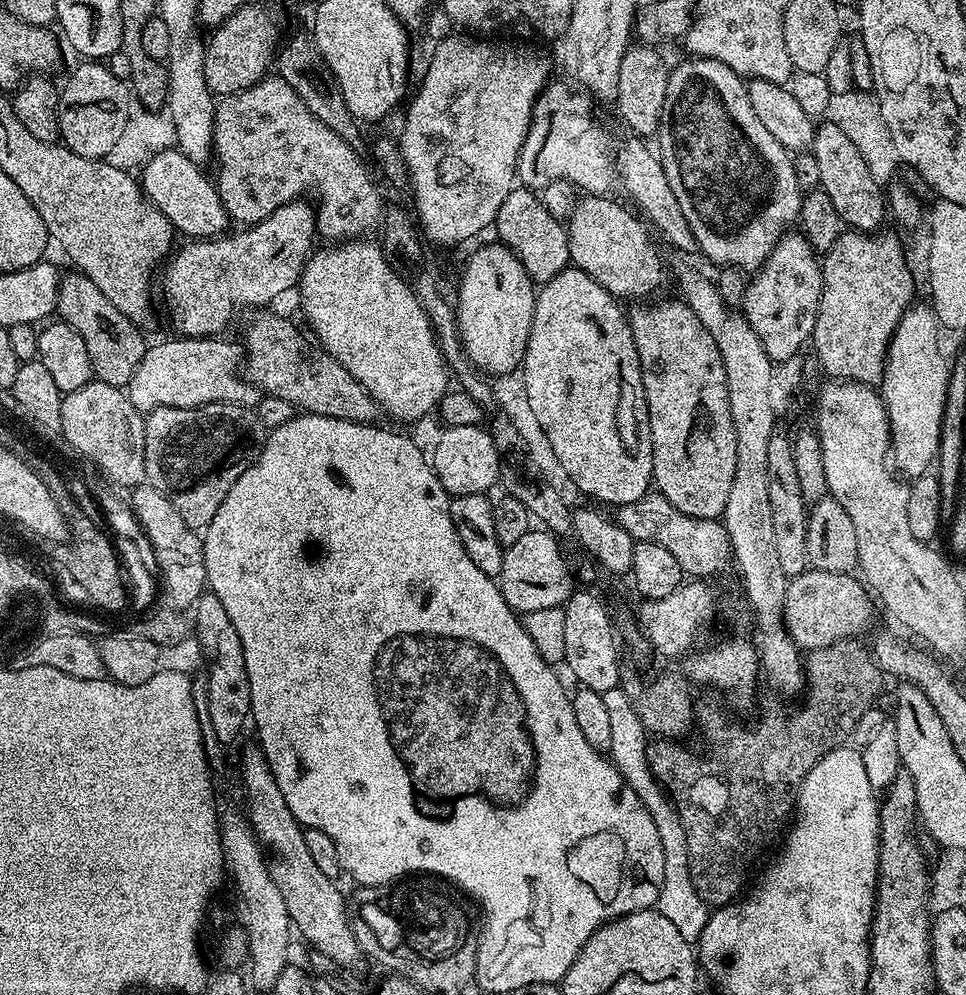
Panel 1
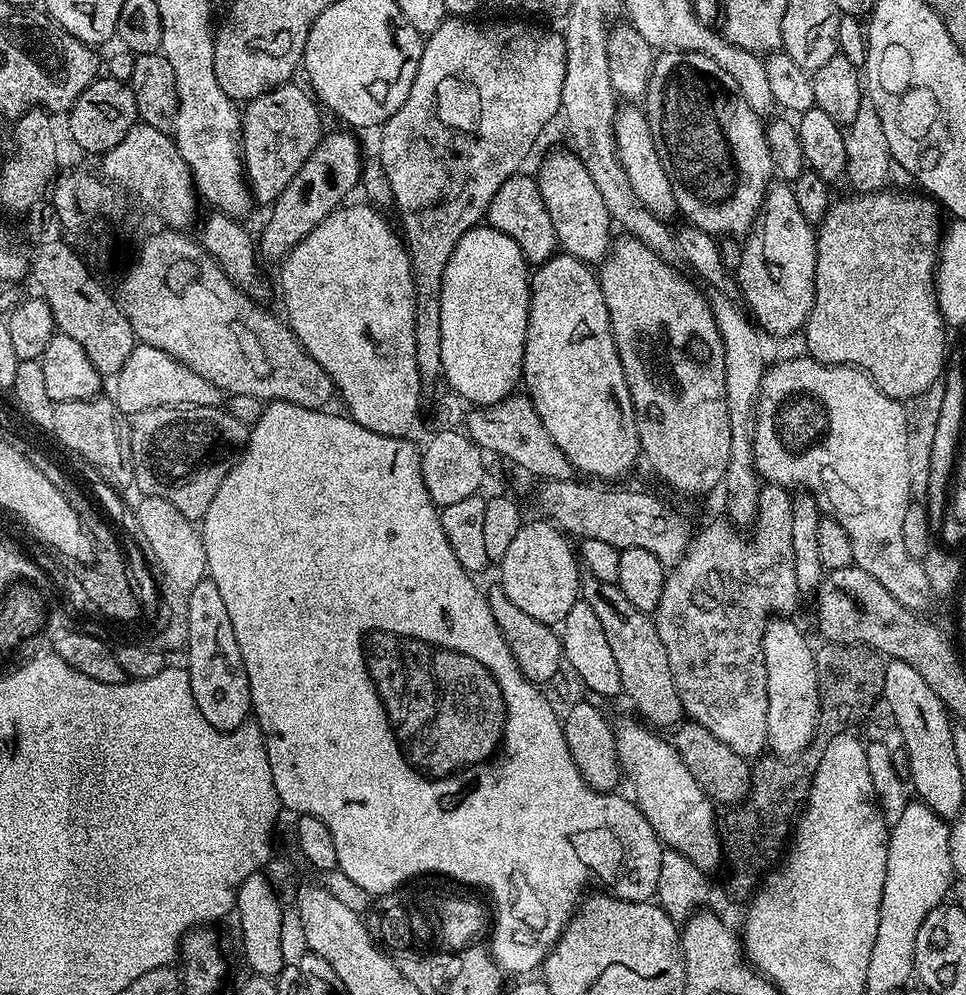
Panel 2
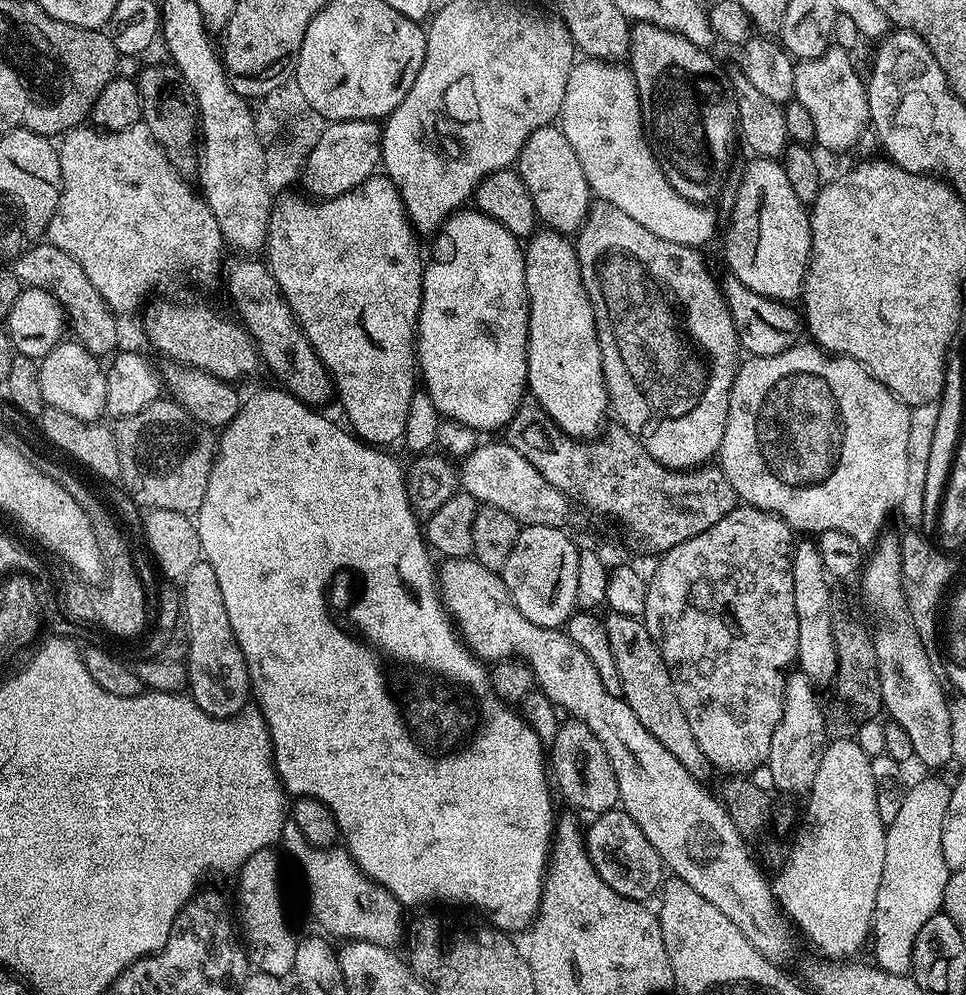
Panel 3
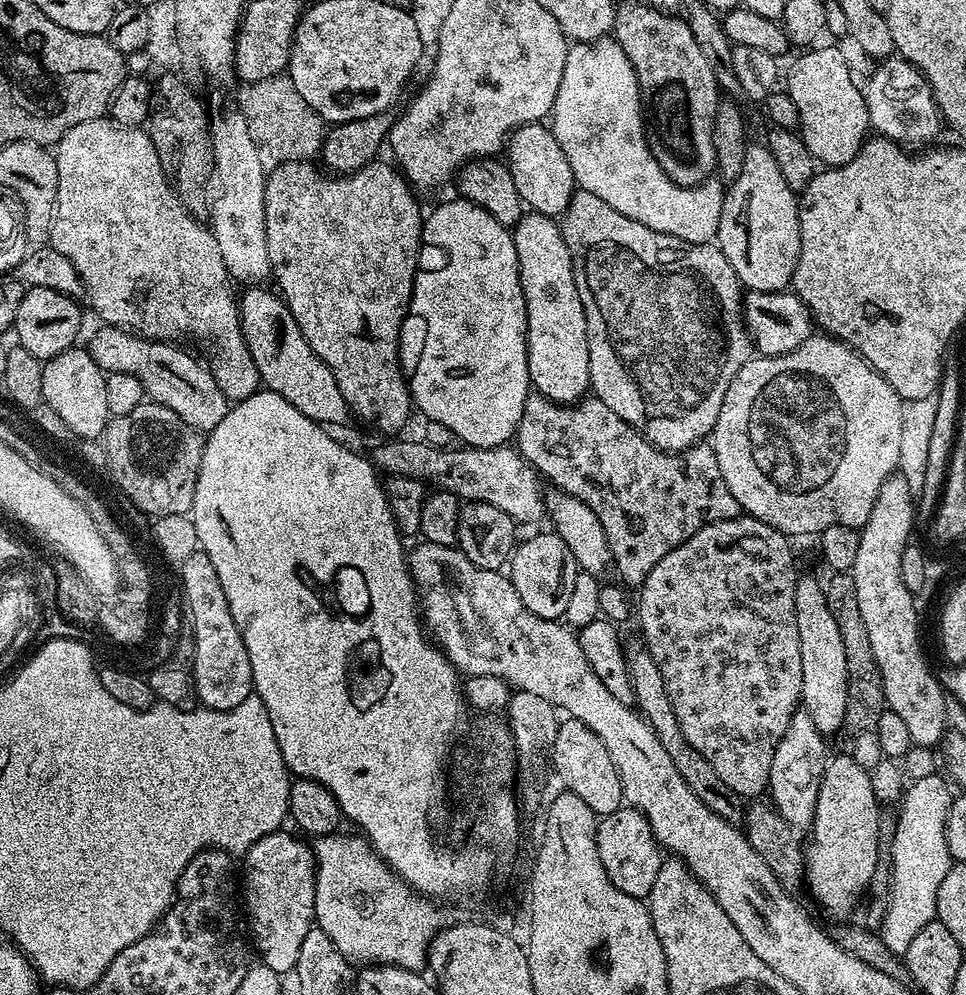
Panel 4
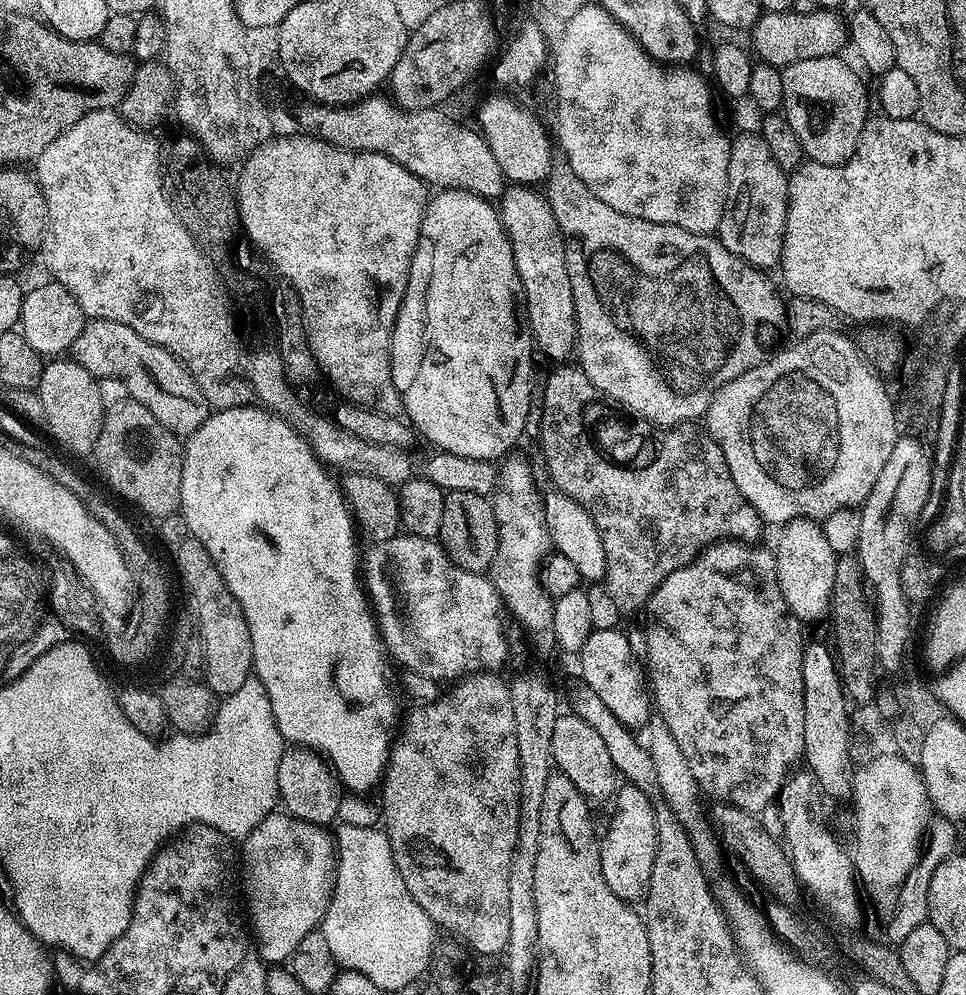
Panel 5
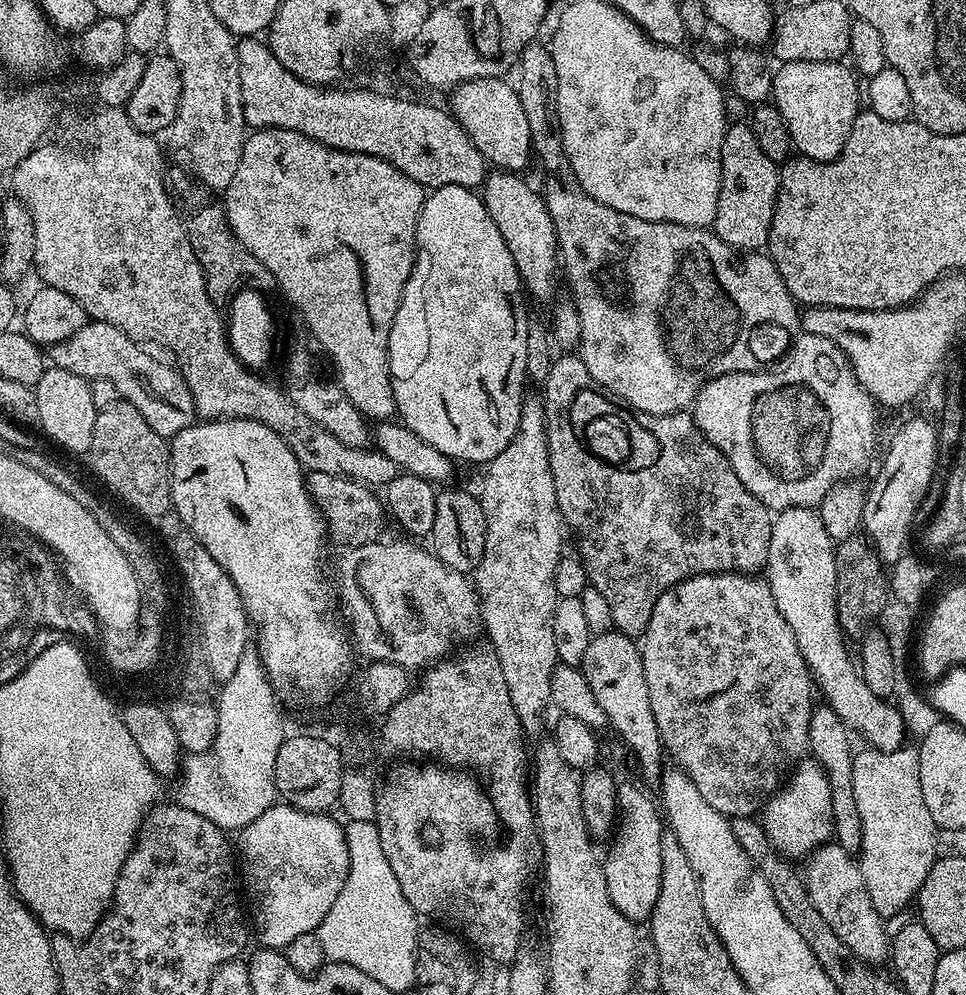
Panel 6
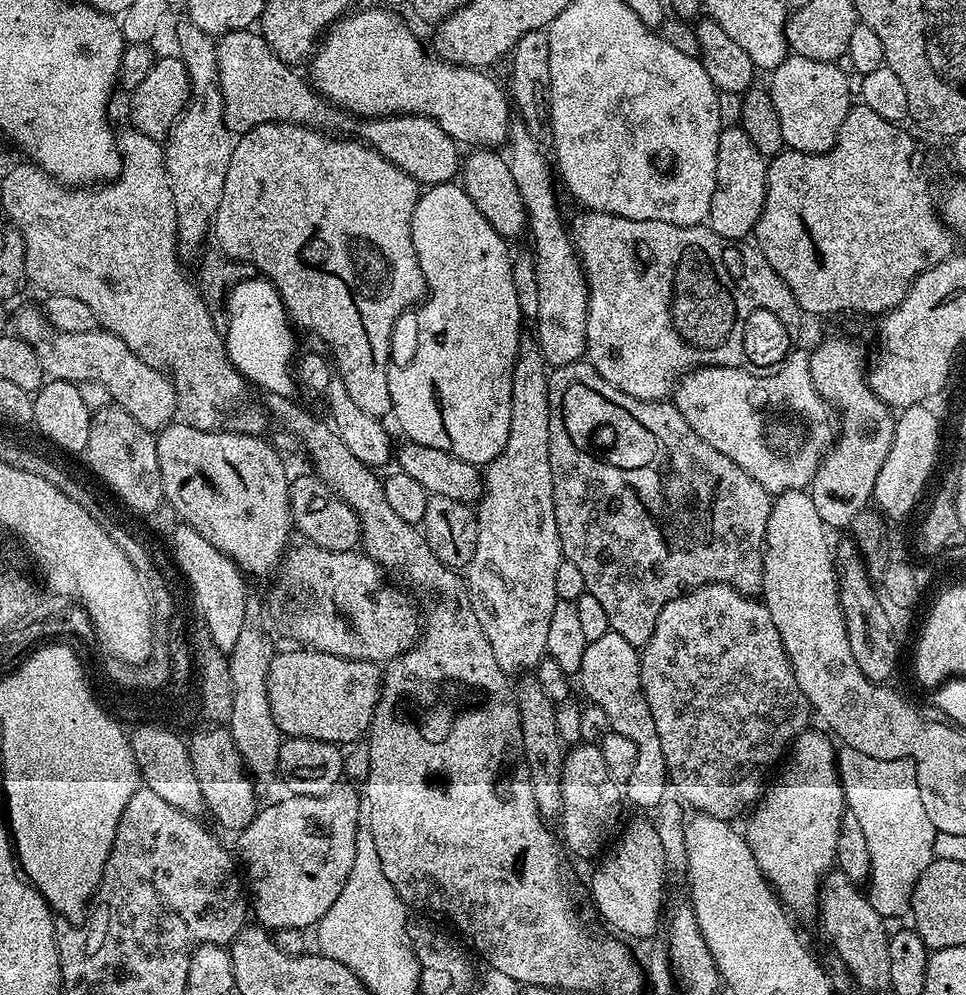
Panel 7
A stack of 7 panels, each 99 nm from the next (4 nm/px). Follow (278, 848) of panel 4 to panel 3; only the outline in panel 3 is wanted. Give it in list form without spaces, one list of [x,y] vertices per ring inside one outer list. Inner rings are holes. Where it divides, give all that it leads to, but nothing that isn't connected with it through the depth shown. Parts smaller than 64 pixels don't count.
[[[272,848],[258,850],[258,854],[250,854],[250,858],[246,858],[246,862],[240,867],[240,881],[236,884],[236,904],[240,907],[238,928],[246,945],[249,965],[255,971],[287,978],[293,975],[298,936],[297,933],[292,933],[292,928],[284,917],[284,904],[280,901],[280,876],[276,873],[274,853]]]

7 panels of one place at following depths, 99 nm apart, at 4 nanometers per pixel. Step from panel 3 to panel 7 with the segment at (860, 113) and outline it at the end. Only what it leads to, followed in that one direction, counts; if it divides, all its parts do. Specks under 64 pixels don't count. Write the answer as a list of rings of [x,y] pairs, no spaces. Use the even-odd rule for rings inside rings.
[[[789,54],[777,68],[771,69],[772,101],[782,122],[785,149],[793,152],[829,152],[852,111],[854,92],[848,89],[841,65]],[[853,96],[853,97],[852,97]]]

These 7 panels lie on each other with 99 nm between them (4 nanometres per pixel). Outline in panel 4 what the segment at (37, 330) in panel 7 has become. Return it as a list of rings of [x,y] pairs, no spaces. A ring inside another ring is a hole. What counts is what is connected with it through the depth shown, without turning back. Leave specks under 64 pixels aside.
[[[100,326],[86,341],[86,347],[103,372],[134,374],[138,382],[142,382],[144,395],[151,403],[174,410],[174,414],[178,414],[178,418],[194,431],[201,434],[212,432],[214,426],[226,418],[230,407],[226,394],[222,394],[207,367],[201,361],[199,364],[190,353],[183,352],[180,349],[183,347],[172,342],[141,338],[115,326]]]

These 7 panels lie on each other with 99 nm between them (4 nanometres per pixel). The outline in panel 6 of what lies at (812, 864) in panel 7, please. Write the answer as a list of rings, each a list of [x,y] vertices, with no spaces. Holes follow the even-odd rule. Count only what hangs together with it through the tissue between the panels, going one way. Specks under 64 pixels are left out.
[[[804,758],[795,765],[783,787],[765,803],[762,809],[764,832],[772,847],[781,856],[804,858],[813,848],[818,848],[833,839],[831,789],[828,773],[822,765],[816,763],[815,759]]]

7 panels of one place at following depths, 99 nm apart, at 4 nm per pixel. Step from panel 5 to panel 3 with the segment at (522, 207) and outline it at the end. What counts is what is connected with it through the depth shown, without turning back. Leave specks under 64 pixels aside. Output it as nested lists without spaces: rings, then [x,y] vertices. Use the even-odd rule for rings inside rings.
[[[537,231],[524,248],[524,273],[528,291],[527,391],[567,436],[591,441],[603,426],[604,415],[609,415],[610,403],[594,310],[582,282],[575,243],[558,232]]]

